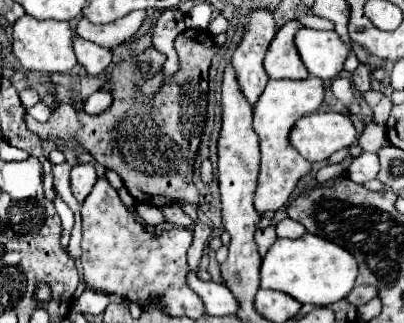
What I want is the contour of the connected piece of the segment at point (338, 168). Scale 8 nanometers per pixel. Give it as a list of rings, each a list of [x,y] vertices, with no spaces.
[[[348,155],[341,163],[330,164],[321,168],[316,174],[316,180],[319,183],[324,183],[332,177],[346,172],[353,159],[351,155]]]

